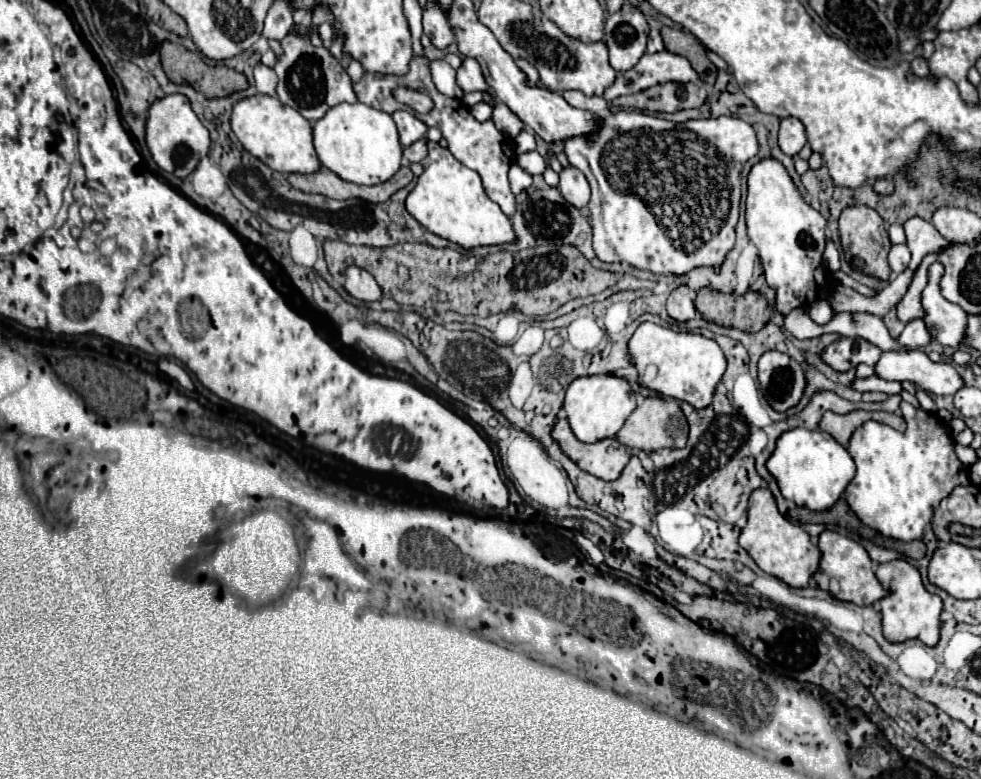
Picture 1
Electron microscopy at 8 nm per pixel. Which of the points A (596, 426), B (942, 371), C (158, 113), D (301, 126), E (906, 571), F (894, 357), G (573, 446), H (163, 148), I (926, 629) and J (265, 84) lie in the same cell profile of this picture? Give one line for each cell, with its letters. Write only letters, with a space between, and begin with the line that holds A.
A
B F
C H
D
E I
G
J

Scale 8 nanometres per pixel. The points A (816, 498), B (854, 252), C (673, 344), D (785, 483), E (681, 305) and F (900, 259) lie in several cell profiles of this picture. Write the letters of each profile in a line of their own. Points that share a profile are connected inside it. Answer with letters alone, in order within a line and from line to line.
A D
B
C
E
F

